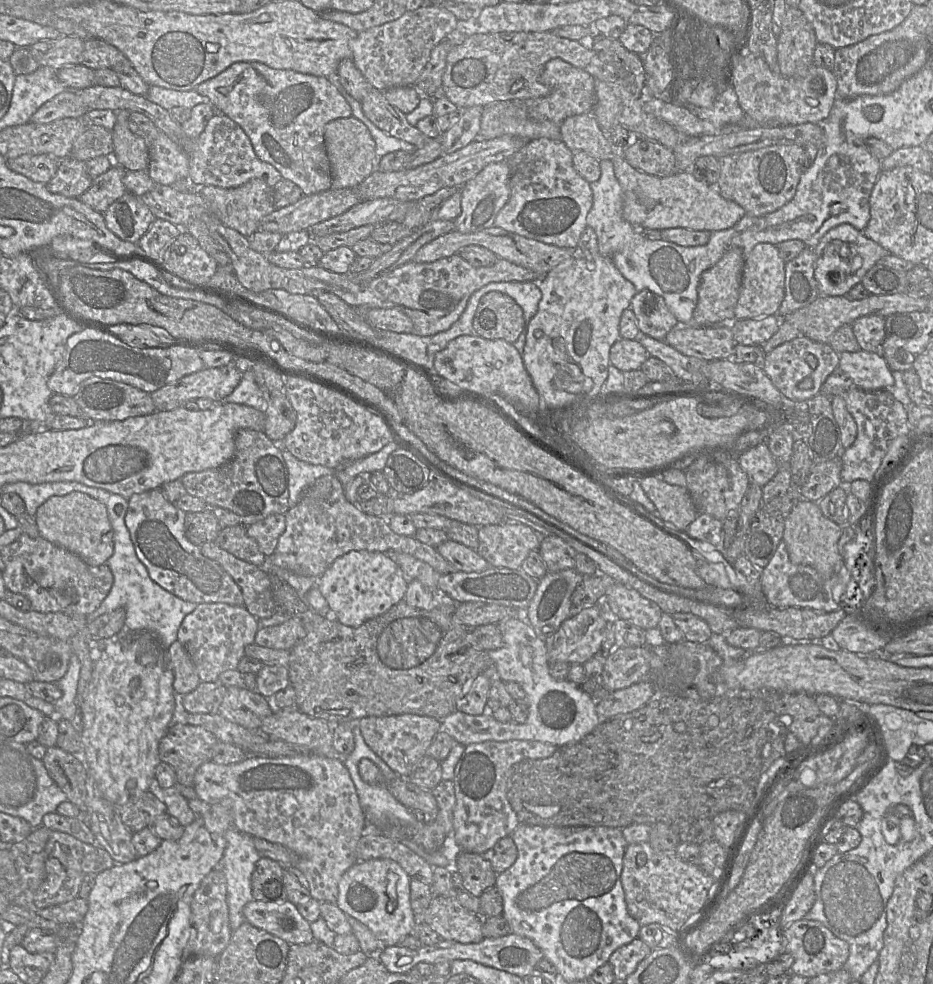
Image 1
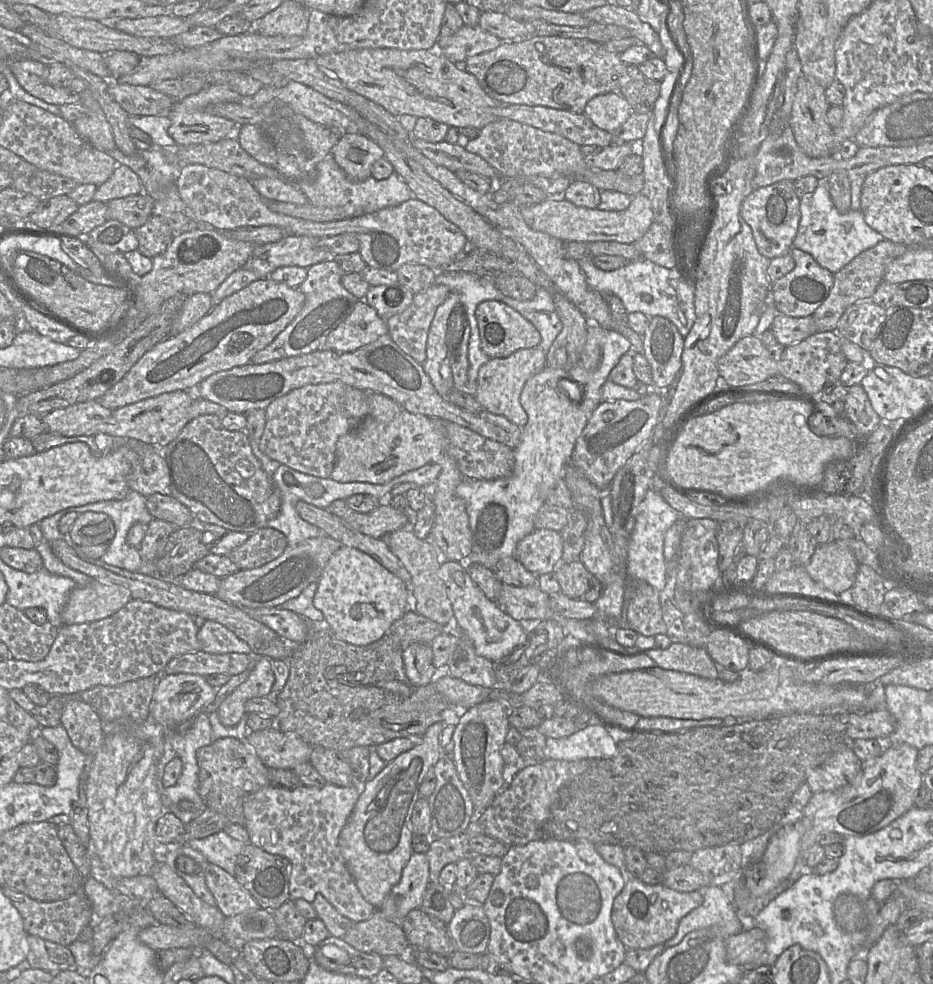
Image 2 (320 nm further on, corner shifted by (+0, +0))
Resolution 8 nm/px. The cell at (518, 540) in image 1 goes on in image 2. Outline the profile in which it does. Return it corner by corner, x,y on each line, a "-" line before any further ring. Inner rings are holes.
534,529
518,542
514,553
514,557
537,576
554,572
562,556
562,535
551,529

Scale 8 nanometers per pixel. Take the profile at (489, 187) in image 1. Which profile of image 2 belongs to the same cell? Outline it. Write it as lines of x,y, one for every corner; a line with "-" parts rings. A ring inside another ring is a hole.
449,293
435,312
428,332
426,359
421,365
435,390
445,399
449,392
462,390
467,384
469,337
470,326
465,306
458,294

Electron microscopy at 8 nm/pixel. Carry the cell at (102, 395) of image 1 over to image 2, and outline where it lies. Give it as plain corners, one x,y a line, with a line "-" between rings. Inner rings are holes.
91,400
55,409
45,414
42,419
46,432
62,436
94,436
111,414
112,410
97,400

